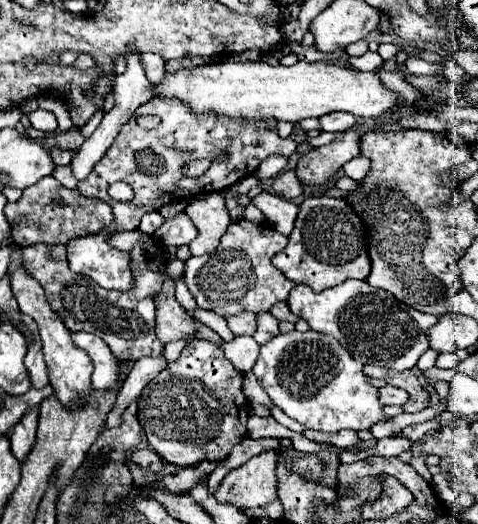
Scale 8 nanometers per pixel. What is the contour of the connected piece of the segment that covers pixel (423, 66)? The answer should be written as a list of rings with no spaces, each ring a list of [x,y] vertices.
[[[409,57],[407,63],[405,63],[405,67],[413,75],[427,75],[427,73],[435,73],[435,71],[441,69],[439,65],[431,65],[425,59],[421,59],[421,57]]]

